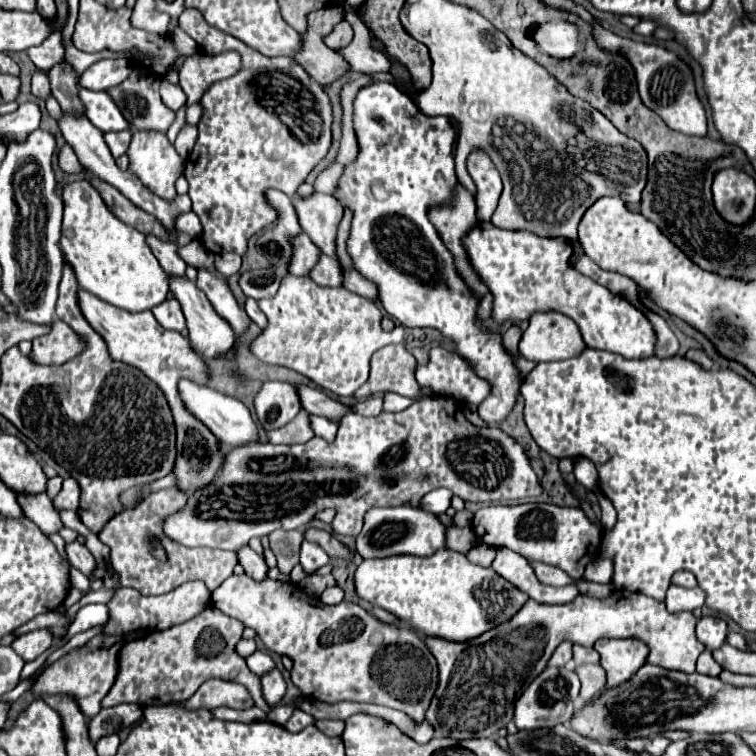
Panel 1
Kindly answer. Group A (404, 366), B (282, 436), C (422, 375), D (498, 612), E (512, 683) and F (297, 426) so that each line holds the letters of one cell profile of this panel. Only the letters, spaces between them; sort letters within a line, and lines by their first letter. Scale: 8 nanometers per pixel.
A
B F
C
D
E

